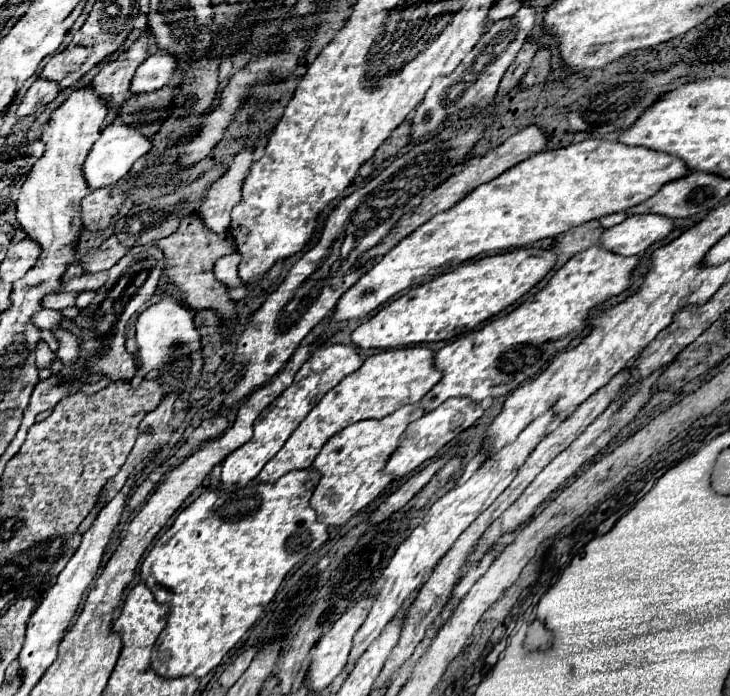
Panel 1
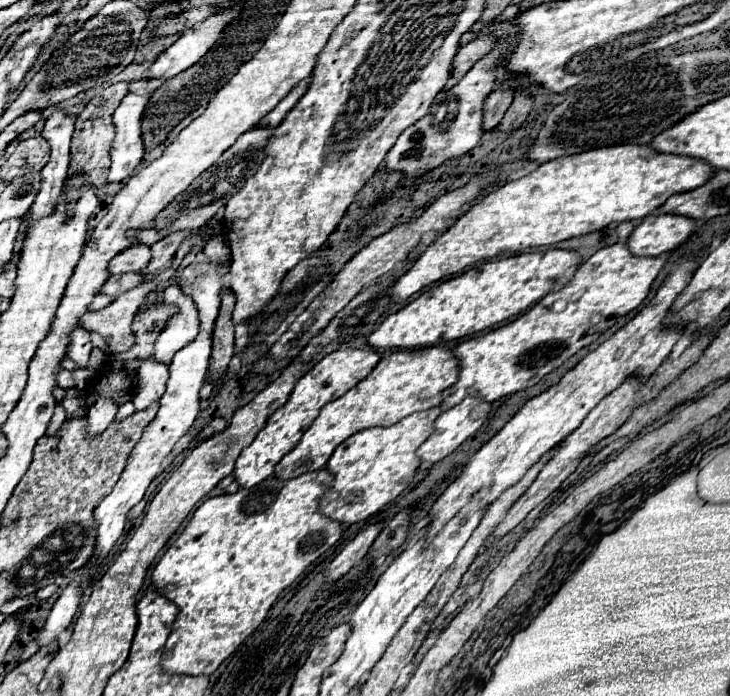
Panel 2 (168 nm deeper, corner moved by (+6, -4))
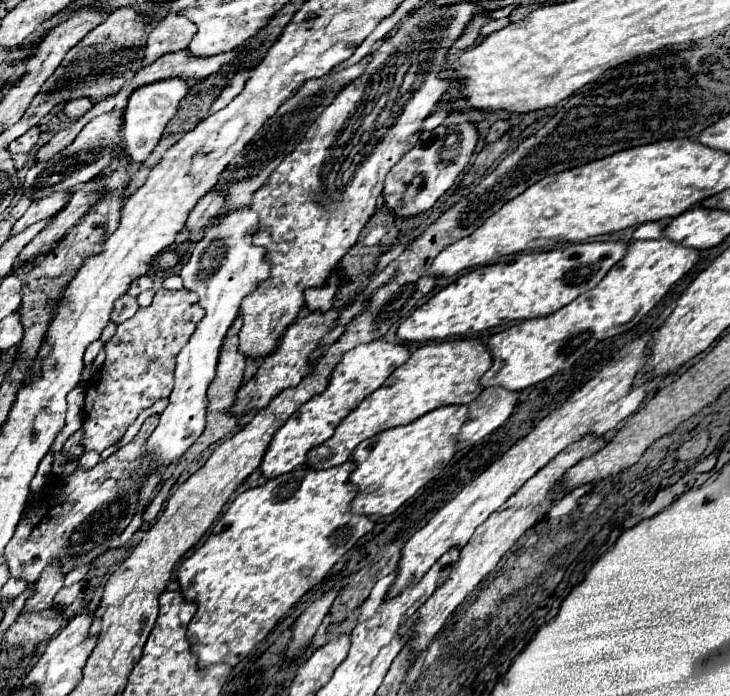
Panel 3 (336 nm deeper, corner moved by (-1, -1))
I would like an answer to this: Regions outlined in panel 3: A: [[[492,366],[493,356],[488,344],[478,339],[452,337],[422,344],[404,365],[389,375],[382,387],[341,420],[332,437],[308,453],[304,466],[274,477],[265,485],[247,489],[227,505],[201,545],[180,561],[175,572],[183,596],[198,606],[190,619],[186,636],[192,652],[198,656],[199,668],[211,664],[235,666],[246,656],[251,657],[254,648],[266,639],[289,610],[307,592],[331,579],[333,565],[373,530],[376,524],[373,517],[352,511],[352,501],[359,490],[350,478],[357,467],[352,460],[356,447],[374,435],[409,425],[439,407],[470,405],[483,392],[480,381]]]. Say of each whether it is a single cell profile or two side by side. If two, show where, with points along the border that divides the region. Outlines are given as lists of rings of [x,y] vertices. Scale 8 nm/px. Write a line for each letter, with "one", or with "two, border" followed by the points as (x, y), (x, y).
A: two, border (351, 460), (320, 469), (304, 465)

